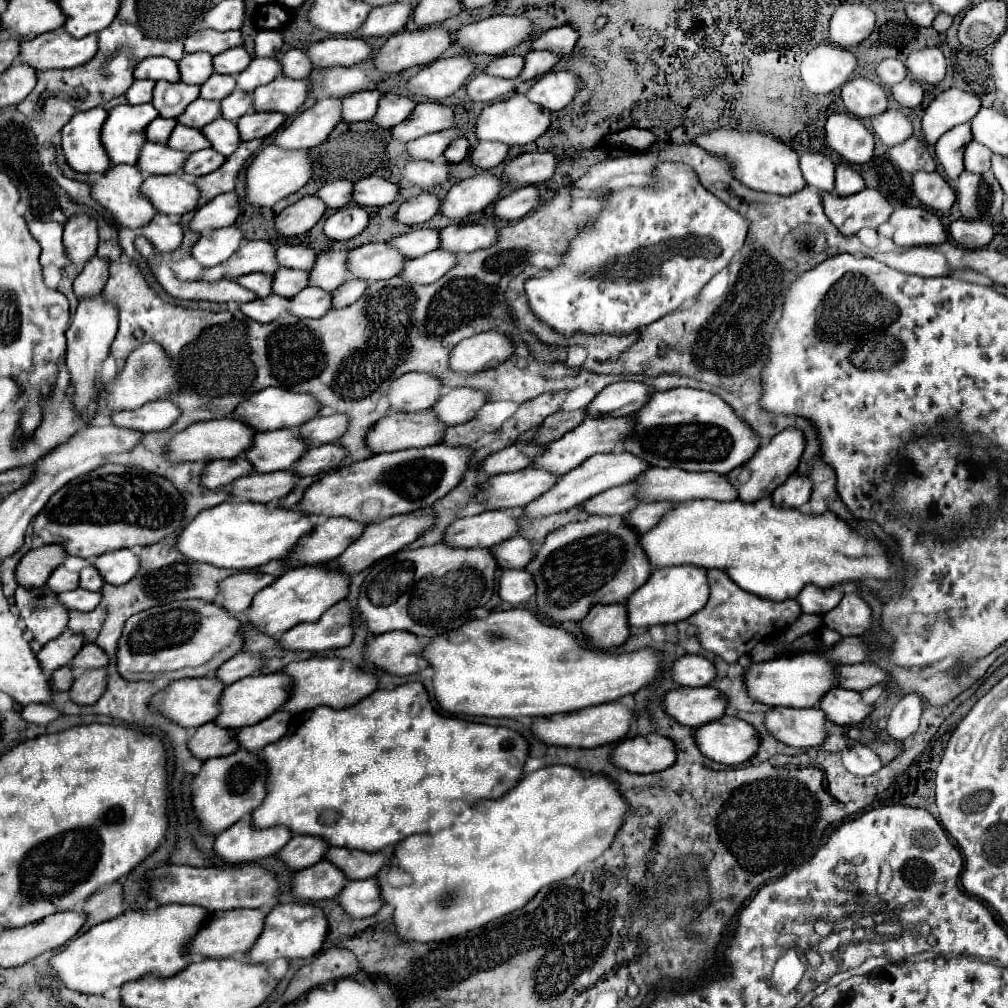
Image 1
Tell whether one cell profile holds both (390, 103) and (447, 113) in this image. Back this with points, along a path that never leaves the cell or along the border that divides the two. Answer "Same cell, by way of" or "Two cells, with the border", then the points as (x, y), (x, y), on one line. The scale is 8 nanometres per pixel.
Two cells, with the border (390, 130), (393, 126), (403, 122), (411, 114), (418, 101)

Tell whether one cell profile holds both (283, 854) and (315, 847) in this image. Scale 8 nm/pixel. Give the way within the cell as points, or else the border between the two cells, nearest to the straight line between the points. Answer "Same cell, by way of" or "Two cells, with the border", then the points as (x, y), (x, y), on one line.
Same cell, by way of (301, 861)

